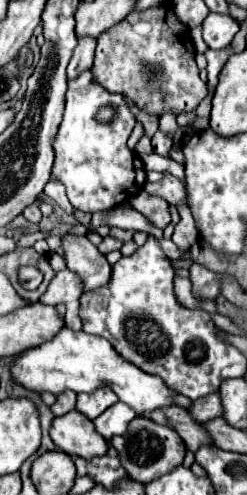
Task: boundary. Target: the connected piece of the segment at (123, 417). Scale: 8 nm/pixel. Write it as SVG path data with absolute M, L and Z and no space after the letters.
M114 403L112 407L108 407L100 417L94 419L94 427L96 431L106 439L110 441L112 437L116 435L124 435L126 433L126 427L128 423L136 417L136 413L124 405L124 403Z

